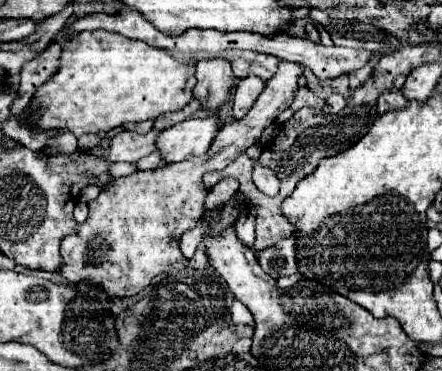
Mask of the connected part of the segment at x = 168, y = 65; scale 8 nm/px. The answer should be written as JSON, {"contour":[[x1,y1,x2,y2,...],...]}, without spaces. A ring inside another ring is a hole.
{"contour":[[105,30,79,32,63,44,55,76,39,86,35,96,43,114,29,128,33,132,69,130,79,138,89,132,109,132,127,122,155,120,193,100,193,74,195,64,181,64,167,50]]}

